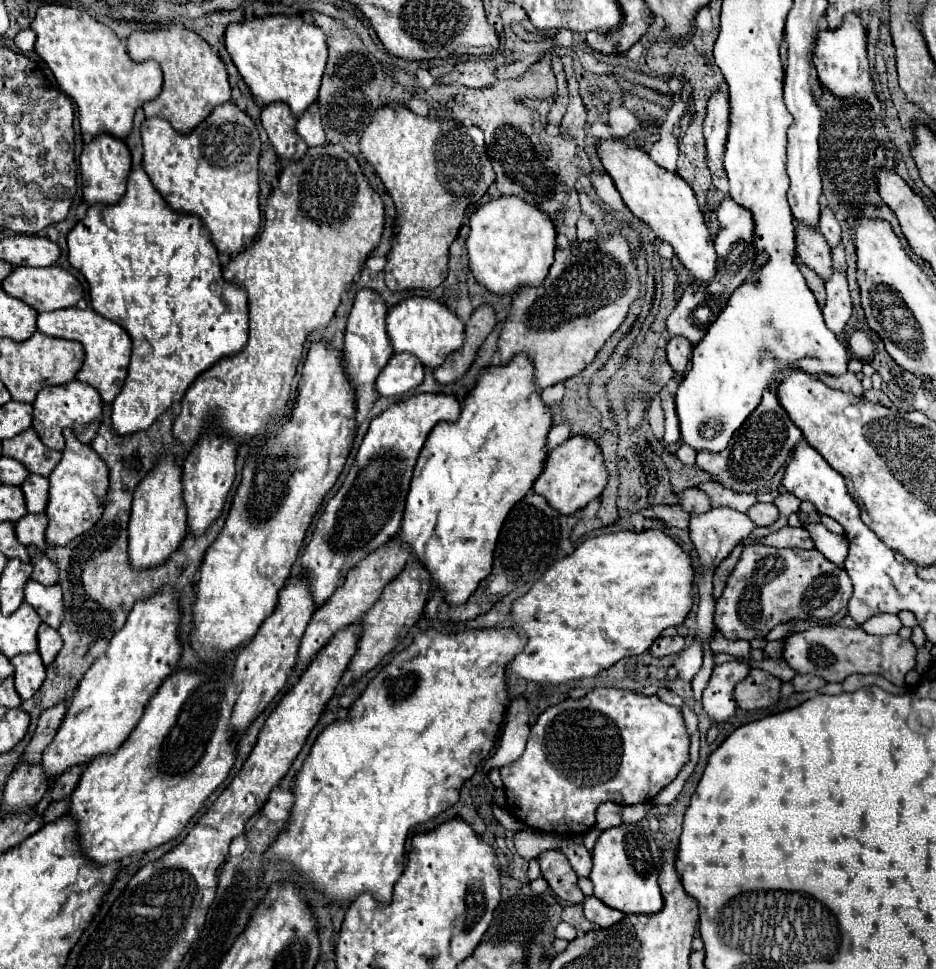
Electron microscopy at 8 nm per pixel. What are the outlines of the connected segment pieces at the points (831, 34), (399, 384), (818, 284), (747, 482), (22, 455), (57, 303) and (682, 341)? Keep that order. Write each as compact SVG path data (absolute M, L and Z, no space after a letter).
M858 14L844 16L842 24L834 30L818 32L812 64L818 70L818 78L822 86L826 86L834 96L842 96L842 98L856 96L860 100L868 100L868 94L874 92L868 58L866 58L866 30Z
M408 352L394 354L388 360L386 368L376 378L376 388L380 396L400 396L412 388L416 388L424 380L424 366L416 356Z
M800 264L800 270L802 270L802 274L804 274L806 282L808 282L808 288L814 292L814 296L816 296L818 304L822 306L822 304L826 302L826 290L824 290L824 282L822 282L820 278L816 278L816 276L814 276L814 272L812 272L812 270L810 270L806 264Z
M774 386L764 392L760 406L748 416L748 422L740 430L734 432L730 446L718 454L700 450L696 456L696 466L704 472L716 476L716 480L734 490L734 492L760 492L770 484L770 478L778 472L778 468L786 462L788 454L792 452L794 444L802 438L800 428L786 416L784 408L780 406L778 392Z
M32 428L20 432L14 438L4 440L2 446L4 446L2 450L4 456L20 460L32 474L40 476L50 476L50 472L56 468L56 464L62 458L62 452L44 446Z
M20 266L14 268L12 274L2 282L2 288L14 296L24 300L28 306L32 306L38 312L48 312L48 310L62 310L62 308L72 308L78 304L78 300L84 296L84 290L80 282L66 272L60 266L48 266L48 268L30 268L30 266Z
M674 336L666 340L666 354L668 354L668 362L672 364L672 368L682 374L688 366L690 354L692 354L692 344L684 338L684 336Z

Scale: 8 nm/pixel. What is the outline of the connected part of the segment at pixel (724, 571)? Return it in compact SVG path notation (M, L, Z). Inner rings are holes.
M738 544L732 550L732 556L728 556L728 560L724 560L724 564L720 564L720 568L716 568L716 572L714 572L714 600L720 598L720 594L722 594L724 586L726 586L726 580L728 580L730 572L734 570L734 566L736 566L742 550L744 550L744 544Z

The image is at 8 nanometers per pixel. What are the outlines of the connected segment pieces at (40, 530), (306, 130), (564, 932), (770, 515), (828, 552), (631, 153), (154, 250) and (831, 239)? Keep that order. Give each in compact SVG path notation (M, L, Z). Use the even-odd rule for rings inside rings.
M26 514L20 522L16 522L16 536L26 546L36 546L38 550L46 550L48 544L44 540L44 532L48 526L46 514Z
M318 102L310 104L308 110L304 110L304 114L298 118L296 132L306 140L308 146L320 146L320 144L326 144L324 128L322 128L320 112L318 112Z
M562 922L562 924L558 924L556 926L556 936L558 938L564 938L564 940L574 940L576 936L578 936L578 930L574 928L574 926L570 926L570 924L566 924L566 922Z
M754 504L748 508L748 518L756 526L772 526L778 520L778 508L774 504Z
M806 524L806 530L810 532L812 540L816 542L818 552L822 552L836 566L844 564L844 560L848 556L848 540L844 540L844 536L832 534L822 524Z
M600 138L596 140L596 150L604 170L612 176L630 212L646 222L660 240L672 244L674 254L696 280L710 280L716 274L716 252L690 184L684 182L684 178L680 178L676 172L668 172L666 168L652 162L644 148L630 146L626 140Z
M142 166L132 168L130 178L128 178L128 190L126 194L120 198L118 204L94 204L88 208L86 218L80 220L68 234L68 250L70 250L70 264L80 270L84 274L84 278L90 284L90 302L92 308L102 314L104 318L110 318L112 322L120 324L122 328L126 328L126 332L130 334L134 348L132 348L132 360L128 366L128 376L126 376L126 384L122 388L122 392L116 396L116 400L112 402L112 426L116 428L116 432L120 434L132 434L132 432L140 432L140 430L148 430L152 426L152 422L162 416L174 402L182 400L182 396L186 394L188 386L204 372L208 370L212 364L216 364L216 360L238 354L248 340L248 294L242 286L224 280L222 276L222 268L220 268L220 260L218 260L218 250L212 244L210 232L208 228L202 224L200 216L194 214L182 214L182 212L174 212L168 202L160 196L160 192L154 188L152 180L148 178L148 174L144 172Z
M826 206L820 212L820 226L818 226L818 230L826 238L830 248L836 248L840 244L840 224L838 224L834 214Z

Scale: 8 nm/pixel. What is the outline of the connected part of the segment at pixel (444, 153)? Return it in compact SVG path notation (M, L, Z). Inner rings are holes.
M400 104L396 108L384 106L374 116L360 140L362 156L372 164L374 172L384 182L398 208L398 232L388 254L388 264L384 268L386 286L392 292L424 288L434 290L446 280L448 274L448 250L458 230L462 226L466 208L470 202L482 200L488 186L494 182L494 170L486 156L484 132L478 126L464 126L458 120L424 118L414 114L408 106Z

